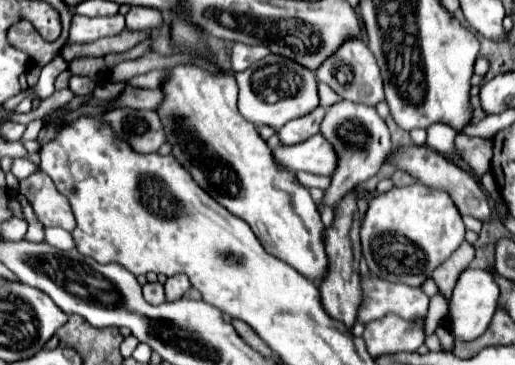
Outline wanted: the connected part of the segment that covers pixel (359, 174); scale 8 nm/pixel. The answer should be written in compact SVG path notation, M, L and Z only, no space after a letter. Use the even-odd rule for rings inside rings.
M339 100L337 104L333 104L333 108L327 110L321 122L321 134L325 136L325 140L329 140L329 144L333 144L333 150L337 150L337 168L321 200L321 204L333 208L357 184L363 184L371 176L375 176L379 168L387 162L387 156L391 154L393 148L391 148L389 128L379 118L375 108L365 104L353 104L349 100Z

